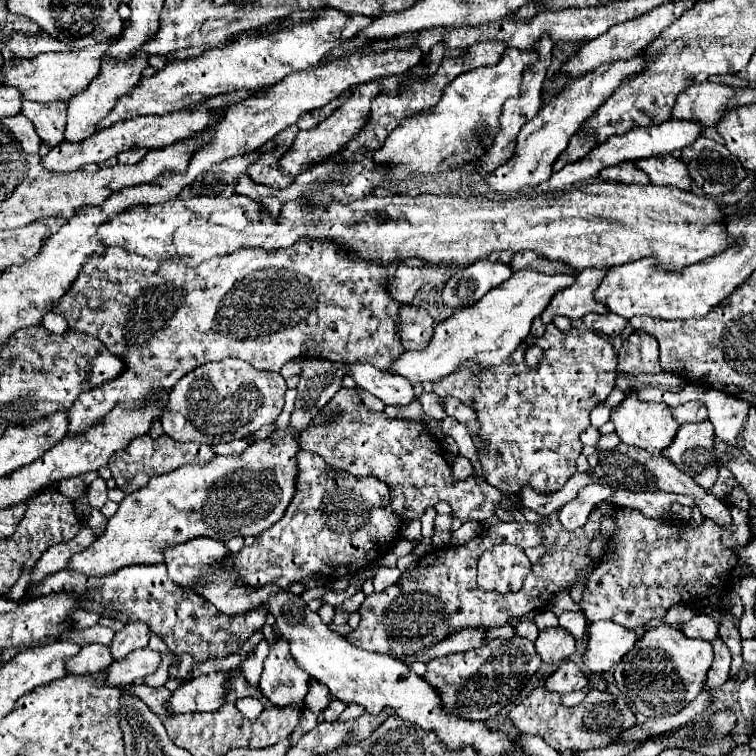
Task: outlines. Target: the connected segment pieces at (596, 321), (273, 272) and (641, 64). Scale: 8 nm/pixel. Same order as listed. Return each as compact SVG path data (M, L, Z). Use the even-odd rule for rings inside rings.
M586 314L582 318L588 330L606 334L606 336L620 336L626 328L626 320L618 314Z
M300 242L298 246L292 246L290 250L274 250L274 252L266 252L266 250L236 250L234 254L228 254L226 258L212 258L202 262L196 268L190 266L182 266L182 262L162 262L162 260L150 260L150 258L142 258L138 254L130 254L126 250L118 250L118 248L106 248L102 256L90 258L88 266L80 270L80 276L74 280L74 284L70 286L70 290L62 296L62 300L54 306L54 312L62 314L68 322L68 326L72 330L78 332L86 332L90 336L98 336L106 348L110 352L114 352L116 356L120 356L126 364L126 370L102 384L96 386L92 390L88 390L86 394L82 394L74 406L68 412L70 418L70 434L78 434L82 430L86 430L88 426L94 426L96 422L100 422L114 406L122 404L126 408L134 408L134 406L142 406L144 400L148 400L156 388L172 388L184 374L188 374L190 370L206 364L206 362L216 362L216 360L224 360L228 356L232 358L240 358L244 362L250 362L254 368L258 370L270 370L270 372L280 372L280 368L292 360L292 358L324 358L324 360L332 360L332 362L346 362L346 364L356 364L356 362L368 362L372 366L376 366L378 370L386 370L390 366L390 362L394 362L404 350L398 338L398 330L396 330L396 320L398 320L398 302L390 302L390 298L386 298L386 290L382 290L382 278L390 278L390 274L394 274L398 266L386 266L386 270L382 270L382 266L370 266L370 262L354 262L354 258L346 258L346 254L342 254L342 250L338 250L336 246L326 246L326 242Z
M642 52L628 60L614 60L610 64L602 64L596 70L580 76L578 80L572 80L554 100L550 100L538 110L536 118L532 118L526 126L522 126L516 139L516 148L510 159L511 162L502 164L486 178L488 186L496 192L508 194L508 192L518 192L524 186L538 186L546 182L552 174L552 164L562 154L562 150L566 150L570 136L580 130L580 126L608 100L608 96L626 78L634 78L642 74L648 62L650 62L650 54Z

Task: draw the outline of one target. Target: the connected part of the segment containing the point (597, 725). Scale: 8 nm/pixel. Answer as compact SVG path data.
M536 688L522 704L514 706L510 712L510 720L520 734L542 734L542 738L558 752L604 748L614 742L624 730L636 724L628 704L614 702L614 696L610 692L592 690L590 696L578 706L564 708L560 704L560 696L546 688Z

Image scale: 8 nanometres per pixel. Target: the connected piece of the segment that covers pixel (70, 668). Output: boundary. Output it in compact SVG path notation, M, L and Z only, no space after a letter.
M88 644L82 650L66 660L68 674L94 674L110 666L110 650L104 644Z

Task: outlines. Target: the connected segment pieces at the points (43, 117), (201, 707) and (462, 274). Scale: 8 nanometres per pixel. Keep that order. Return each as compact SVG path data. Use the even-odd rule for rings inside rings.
M22 102L22 114L34 124L40 140L54 148L62 138L62 130L66 126L66 102L52 102L50 106L42 106L40 102Z
M210 672L202 674L186 684L170 696L170 708L174 714L184 712L212 712L218 710L226 700L226 682L230 680L230 672Z
M478 260L458 270L444 286L442 298L448 308L462 308L476 304L488 290L500 286L512 276L512 268L502 262Z

